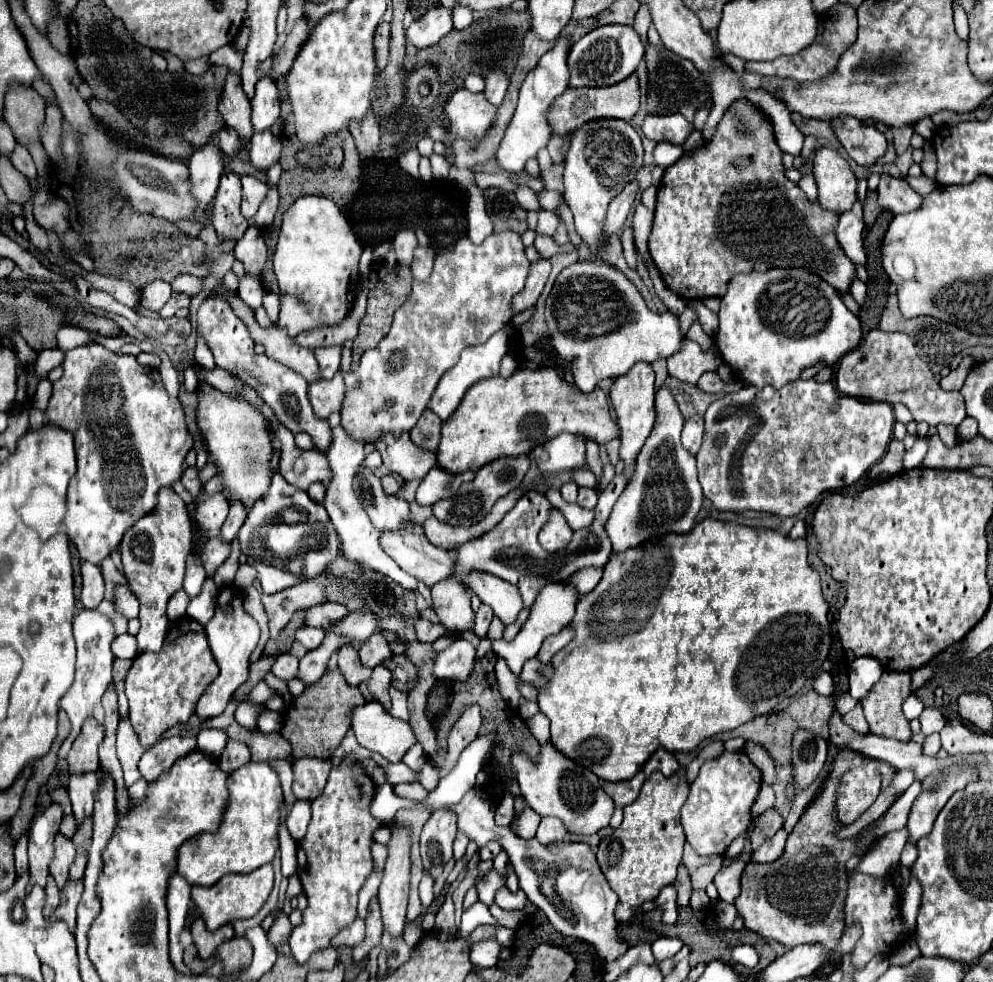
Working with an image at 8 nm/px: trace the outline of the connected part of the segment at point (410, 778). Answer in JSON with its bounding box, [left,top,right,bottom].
[387,763,419,785]

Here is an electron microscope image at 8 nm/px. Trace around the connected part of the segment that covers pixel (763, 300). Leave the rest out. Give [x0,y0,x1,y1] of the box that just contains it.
[715,269,861,389]

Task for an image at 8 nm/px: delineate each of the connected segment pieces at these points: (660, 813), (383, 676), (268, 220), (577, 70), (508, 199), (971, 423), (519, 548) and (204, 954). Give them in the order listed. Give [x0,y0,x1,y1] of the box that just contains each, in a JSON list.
[[597,767,689,921],[361,665,391,711],[253,188,279,227],[569,25,643,87],[483,189,527,235],[957,417,977,441],[449,473,625,607],[191,919,233,959]]

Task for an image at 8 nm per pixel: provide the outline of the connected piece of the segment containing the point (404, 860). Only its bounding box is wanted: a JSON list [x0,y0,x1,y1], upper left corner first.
[379,825,409,937]

